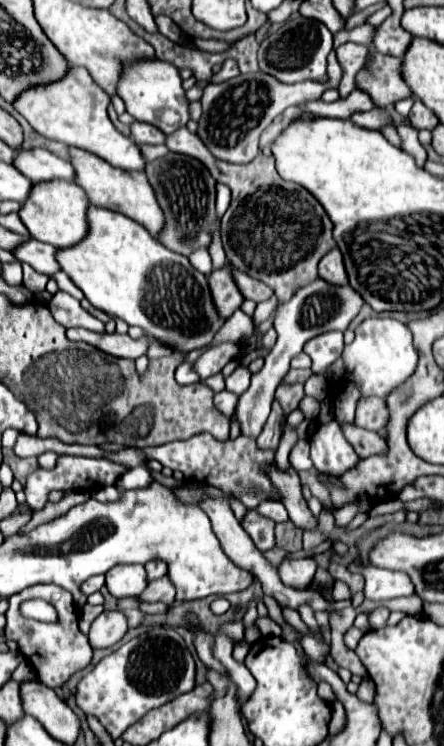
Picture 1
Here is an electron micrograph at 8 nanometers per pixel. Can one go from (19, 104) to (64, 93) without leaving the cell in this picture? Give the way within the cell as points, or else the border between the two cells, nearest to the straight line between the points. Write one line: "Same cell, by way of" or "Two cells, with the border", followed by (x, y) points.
Same cell, by way of (60, 94)

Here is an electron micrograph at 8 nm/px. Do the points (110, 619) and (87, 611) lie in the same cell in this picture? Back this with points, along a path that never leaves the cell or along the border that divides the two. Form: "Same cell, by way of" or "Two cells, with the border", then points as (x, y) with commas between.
Two cells, with the border (87, 635), (89, 633), (91, 624), (93, 624), (93, 622), (106, 609)

